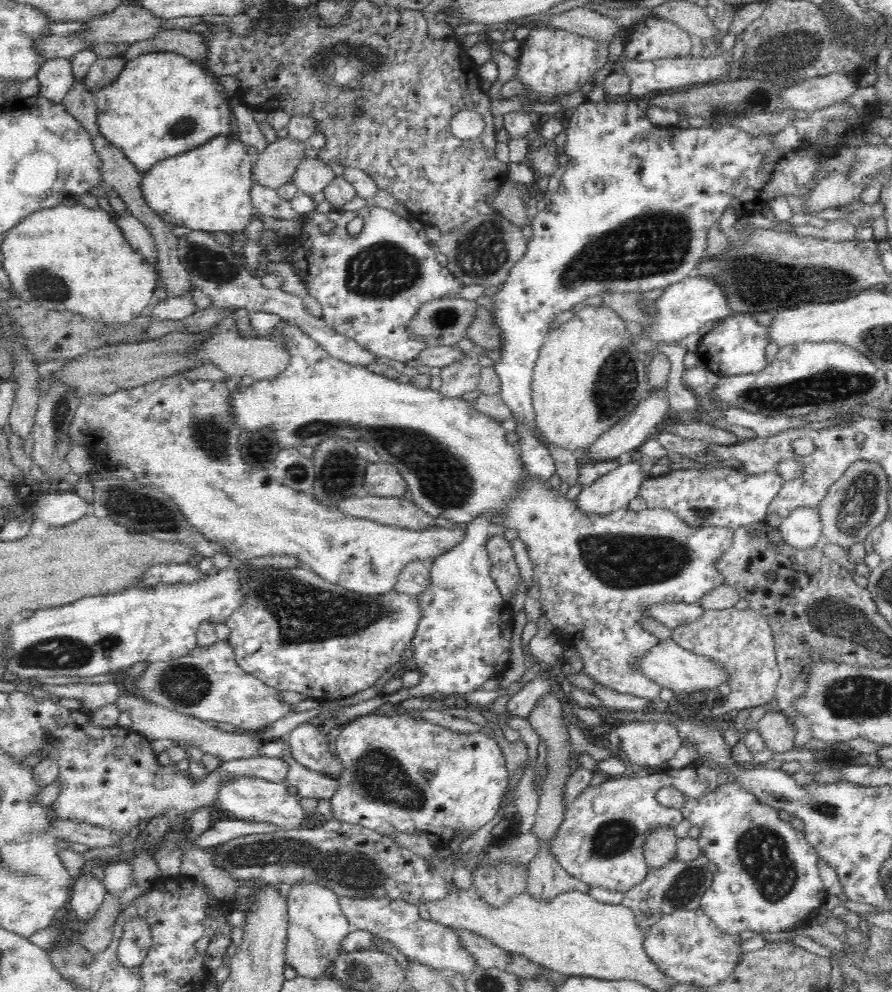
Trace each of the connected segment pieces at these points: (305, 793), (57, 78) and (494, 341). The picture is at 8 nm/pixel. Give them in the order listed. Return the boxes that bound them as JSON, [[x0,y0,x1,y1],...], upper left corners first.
[[282,754,338,800],[36,58,75,103],[465,306,504,351]]

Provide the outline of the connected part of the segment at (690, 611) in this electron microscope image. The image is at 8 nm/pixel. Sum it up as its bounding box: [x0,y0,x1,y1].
[646,602,706,629]

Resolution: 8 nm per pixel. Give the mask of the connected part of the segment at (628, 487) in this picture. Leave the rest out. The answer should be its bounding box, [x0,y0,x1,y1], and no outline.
[577,461,650,514]

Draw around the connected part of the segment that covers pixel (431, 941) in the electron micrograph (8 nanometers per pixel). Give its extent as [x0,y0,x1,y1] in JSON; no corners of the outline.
[339,896,479,975]

